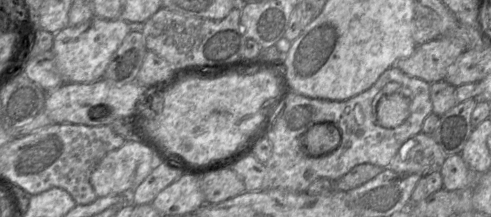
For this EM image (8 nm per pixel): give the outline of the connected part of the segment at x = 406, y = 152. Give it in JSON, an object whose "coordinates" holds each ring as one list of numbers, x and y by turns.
{"coordinates":[[420,132,399,148,388,168,398,173,423,176,439,171,446,158,433,136]]}

